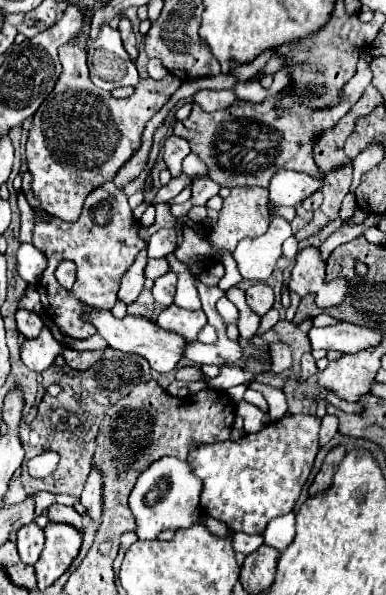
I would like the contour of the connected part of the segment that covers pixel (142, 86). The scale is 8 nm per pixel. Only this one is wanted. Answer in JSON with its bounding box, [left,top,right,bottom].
[25,18,181,222]

